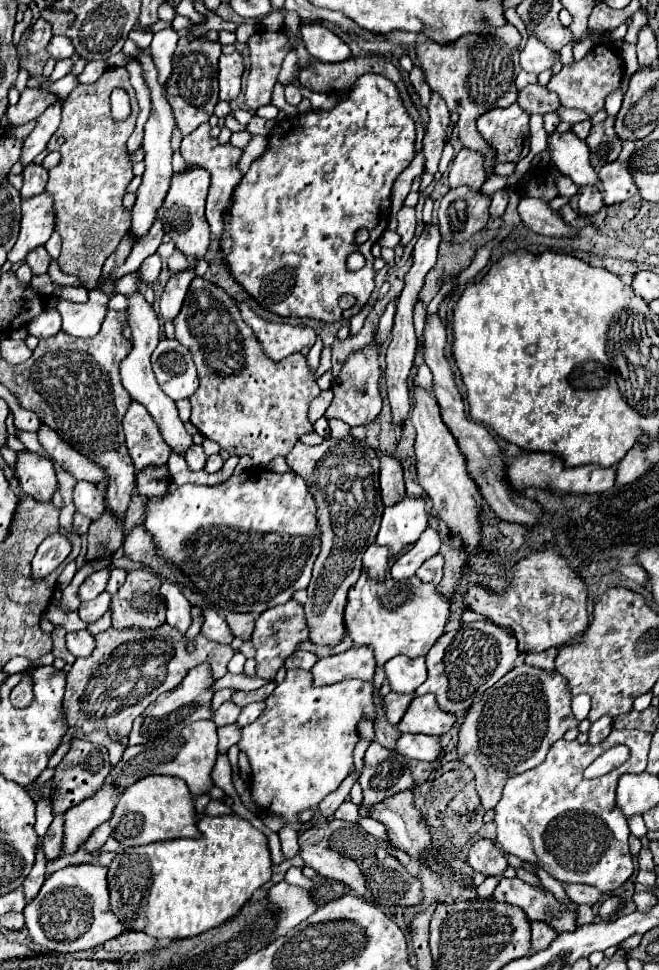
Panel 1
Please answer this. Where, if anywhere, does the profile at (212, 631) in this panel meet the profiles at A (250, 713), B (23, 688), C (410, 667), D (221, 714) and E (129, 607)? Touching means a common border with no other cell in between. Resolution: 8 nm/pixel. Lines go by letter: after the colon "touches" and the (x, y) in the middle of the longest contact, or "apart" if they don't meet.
A: apart
B: apart
C: apart
D: apart
E: apart

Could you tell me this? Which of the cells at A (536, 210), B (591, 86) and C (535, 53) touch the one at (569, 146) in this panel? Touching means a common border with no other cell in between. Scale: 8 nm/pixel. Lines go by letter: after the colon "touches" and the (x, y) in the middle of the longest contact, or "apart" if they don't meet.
A: apart
B: apart
C: apart

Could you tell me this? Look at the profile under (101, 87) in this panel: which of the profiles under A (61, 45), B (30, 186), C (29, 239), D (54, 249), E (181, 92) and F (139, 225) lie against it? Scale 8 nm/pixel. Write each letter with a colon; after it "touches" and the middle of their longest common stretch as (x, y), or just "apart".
A: apart
B: touches (47, 180)
C: touches (53, 206)
D: touches (61, 242)
E: apart
F: touches (130, 221)

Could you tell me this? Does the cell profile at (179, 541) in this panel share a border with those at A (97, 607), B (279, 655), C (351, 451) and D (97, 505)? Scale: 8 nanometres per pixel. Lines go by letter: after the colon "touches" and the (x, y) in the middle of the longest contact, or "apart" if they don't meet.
A: apart
B: touches (273, 606)
C: touches (318, 521)
D: apart

